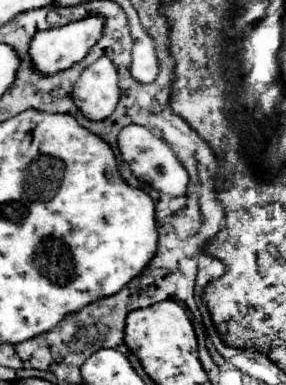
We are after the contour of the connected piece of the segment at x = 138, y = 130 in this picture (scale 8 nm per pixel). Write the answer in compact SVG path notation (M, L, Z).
M138 124L124 126L120 130L120 134L118 134L118 150L120 150L124 162L130 164L132 174L140 182L150 184L154 190L158 190L162 194L168 194L168 196L182 196L182 194L186 194L188 172L182 168L182 164L174 156L174 152L168 148L168 144L162 142L160 138L156 138L148 128L138 126Z

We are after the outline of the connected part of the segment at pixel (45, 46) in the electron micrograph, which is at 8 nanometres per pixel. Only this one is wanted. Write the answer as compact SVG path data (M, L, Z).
M90 16L90 18L78 20L78 22L70 22L66 26L58 26L58 28L38 32L30 42L32 66L36 66L36 72L44 74L44 76L54 76L62 70L72 68L74 64L82 62L84 56L88 54L88 50L98 42L98 38L102 34L102 26L104 26L102 18Z

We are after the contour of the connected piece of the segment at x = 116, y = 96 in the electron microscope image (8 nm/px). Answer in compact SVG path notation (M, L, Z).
M108 56L98 58L80 74L72 98L78 110L94 122L106 120L114 112L120 100L120 86L118 72Z

